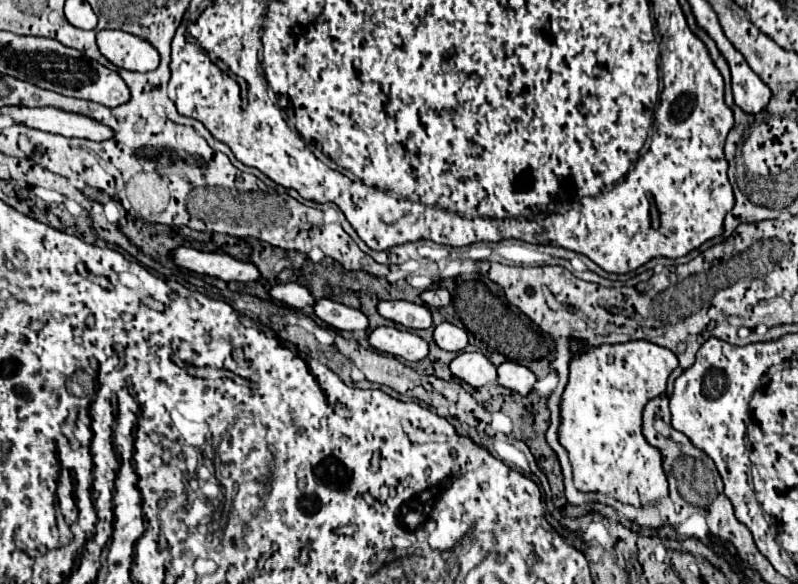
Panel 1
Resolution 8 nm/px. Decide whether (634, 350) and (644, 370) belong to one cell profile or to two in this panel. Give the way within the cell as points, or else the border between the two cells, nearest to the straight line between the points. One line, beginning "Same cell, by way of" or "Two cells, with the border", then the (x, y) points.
Same cell, by way of (640, 366)

